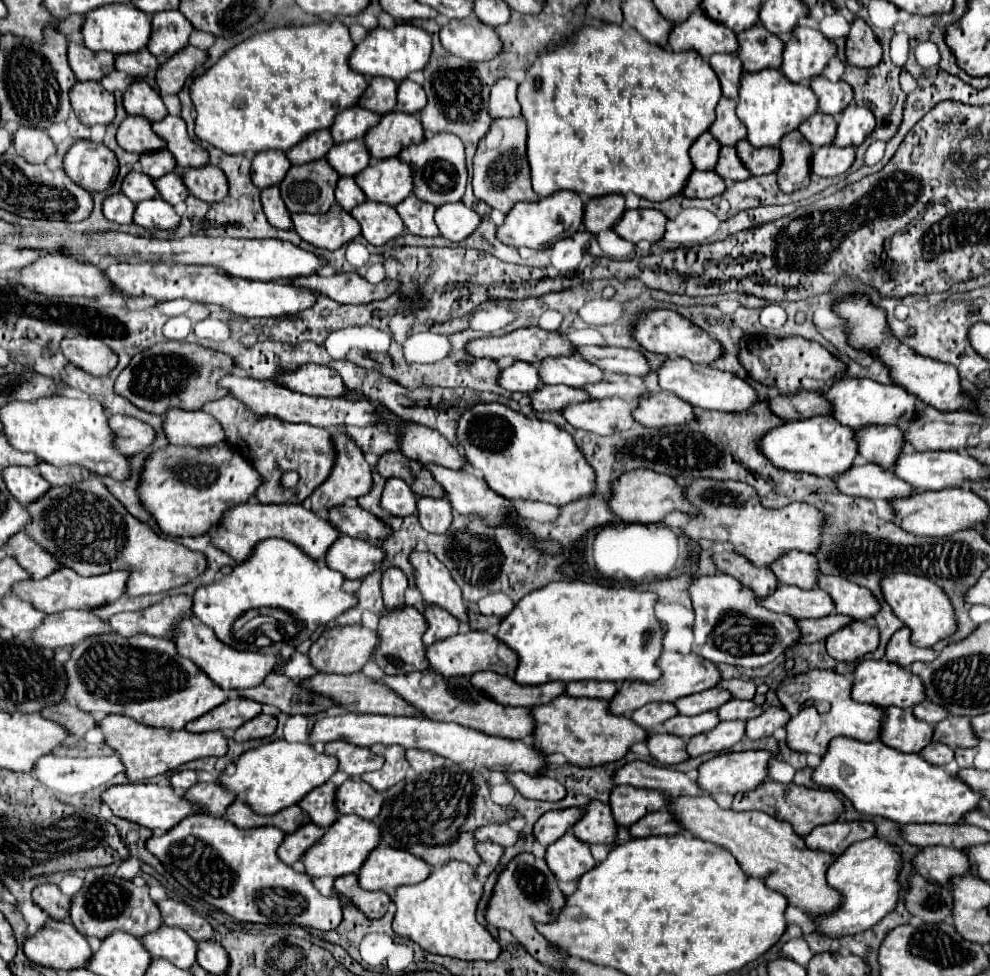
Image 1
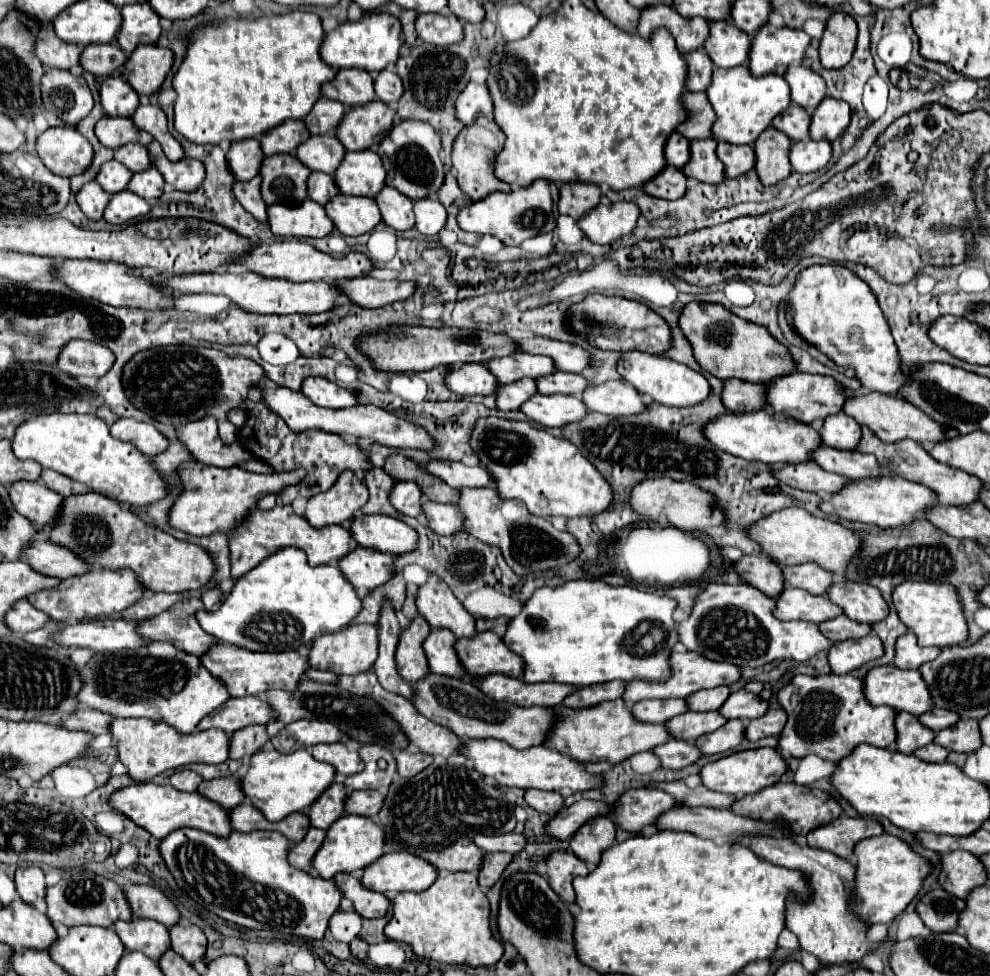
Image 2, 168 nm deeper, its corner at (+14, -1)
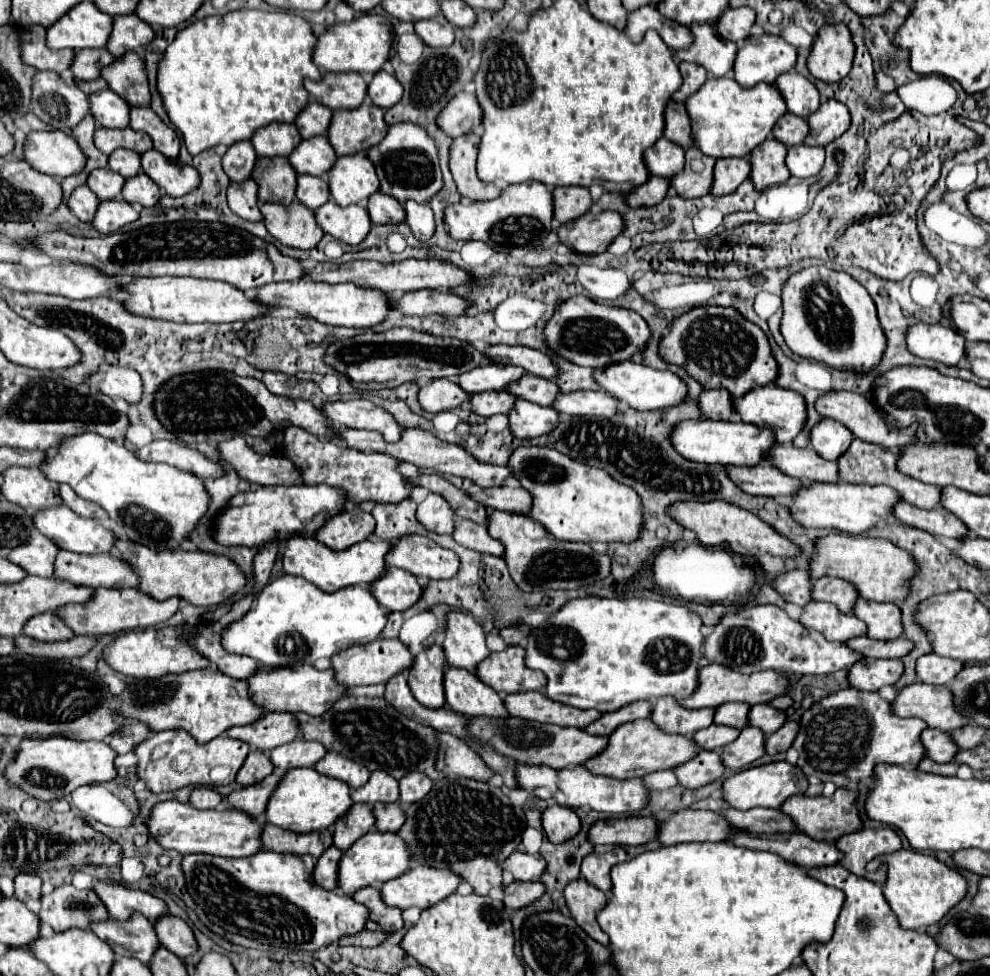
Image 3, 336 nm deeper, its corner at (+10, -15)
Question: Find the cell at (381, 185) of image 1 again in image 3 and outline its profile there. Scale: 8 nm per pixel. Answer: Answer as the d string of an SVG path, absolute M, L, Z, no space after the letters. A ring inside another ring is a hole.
M364 153L338 157L336 165L328 173L330 195L340 207L352 203L364 203L370 195L380 191L380 183L372 161Z

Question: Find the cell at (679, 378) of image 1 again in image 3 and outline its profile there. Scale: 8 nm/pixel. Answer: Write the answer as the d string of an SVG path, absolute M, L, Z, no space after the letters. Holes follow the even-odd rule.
M624 361L624 363L616 363L612 367L596 369L594 379L600 383L600 387L606 393L612 393L614 397L618 397L620 401L628 403L630 407L634 407L638 411L656 411L656 409L676 407L678 403L684 403L684 399L688 397L688 385L676 373L656 371L644 363Z

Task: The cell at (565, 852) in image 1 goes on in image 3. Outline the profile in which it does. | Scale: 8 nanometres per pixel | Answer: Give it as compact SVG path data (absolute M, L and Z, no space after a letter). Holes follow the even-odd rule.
M576 879L576 883L568 883L564 889L566 905L574 917L574 921L598 943L608 945L608 935L598 927L596 913L606 905L606 895L592 887L584 879Z

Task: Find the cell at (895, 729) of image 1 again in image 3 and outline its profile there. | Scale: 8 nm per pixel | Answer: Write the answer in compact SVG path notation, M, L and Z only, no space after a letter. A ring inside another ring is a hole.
M924 729L920 735L920 741L924 743L924 753L928 759L934 759L936 763L948 763L954 759L958 747L954 745L952 737L938 729Z

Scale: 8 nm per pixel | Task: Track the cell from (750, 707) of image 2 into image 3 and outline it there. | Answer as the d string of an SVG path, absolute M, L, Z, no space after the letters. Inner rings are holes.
M752 705L748 711L748 725L758 727L764 735L770 735L776 729L780 729L784 719L786 719L784 711L778 711L770 705Z

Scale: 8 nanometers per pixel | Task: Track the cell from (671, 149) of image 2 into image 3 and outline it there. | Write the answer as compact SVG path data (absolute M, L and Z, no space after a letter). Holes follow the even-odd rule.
M662 137L650 149L646 149L644 161L652 175L672 179L684 169L684 149Z

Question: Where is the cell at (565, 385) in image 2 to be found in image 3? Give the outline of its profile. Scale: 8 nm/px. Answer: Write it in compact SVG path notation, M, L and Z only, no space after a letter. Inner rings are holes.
M524 375L520 381L508 385L508 391L520 399L526 399L530 403L538 403L542 407L552 407L558 395L562 395L560 387L554 381L540 379L534 375Z

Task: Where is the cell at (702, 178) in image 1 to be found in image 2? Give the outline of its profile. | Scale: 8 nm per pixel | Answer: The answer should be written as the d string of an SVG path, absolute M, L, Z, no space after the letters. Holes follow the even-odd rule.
M666 165L656 177L646 181L642 185L644 193L652 197L662 197L662 199L678 199L684 195L686 189L686 177L680 169Z

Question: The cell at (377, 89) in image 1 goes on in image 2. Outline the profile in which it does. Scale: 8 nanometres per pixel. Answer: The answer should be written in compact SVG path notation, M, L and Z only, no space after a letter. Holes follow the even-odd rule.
M340 69L332 81L322 83L322 95L336 99L346 107L370 103L374 95L374 79L364 69Z

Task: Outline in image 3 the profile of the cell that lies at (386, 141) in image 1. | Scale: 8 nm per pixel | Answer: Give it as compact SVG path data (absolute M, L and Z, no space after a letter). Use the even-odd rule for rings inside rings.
M366 99L358 109L334 111L328 141L336 155L344 157L366 153L370 147L378 145L386 133L388 125L384 121L384 111Z

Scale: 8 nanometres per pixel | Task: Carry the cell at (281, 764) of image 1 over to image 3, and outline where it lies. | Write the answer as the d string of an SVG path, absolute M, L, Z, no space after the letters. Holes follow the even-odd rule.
M292 769L284 773L284 779L276 785L276 791L270 795L268 807L266 807L266 821L278 827L284 827L294 833L308 833L308 831L320 831L326 827L332 827L332 823L344 815L352 805L350 799L350 787L344 781L326 777L318 773L316 769Z

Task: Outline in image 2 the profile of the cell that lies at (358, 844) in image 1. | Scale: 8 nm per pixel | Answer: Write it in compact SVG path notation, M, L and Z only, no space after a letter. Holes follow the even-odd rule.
M344 815L340 821L336 821L336 825L332 825L332 829L328 829L324 845L316 853L312 867L320 873L322 879L332 879L336 873L364 871L384 855L384 841L384 829L376 825L376 821L360 815Z

